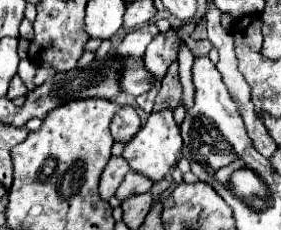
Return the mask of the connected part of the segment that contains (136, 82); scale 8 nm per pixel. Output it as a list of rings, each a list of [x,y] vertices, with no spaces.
[[[131,67],[121,73],[121,87],[131,95],[143,95],[151,91],[155,77],[145,67]]]

